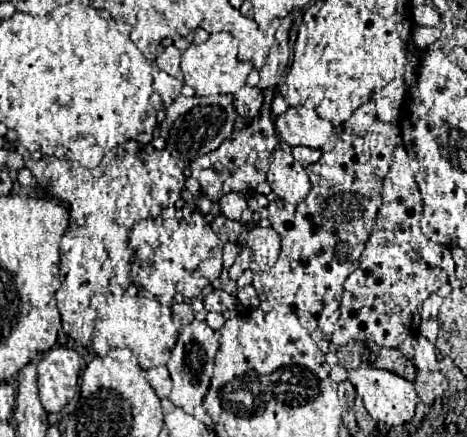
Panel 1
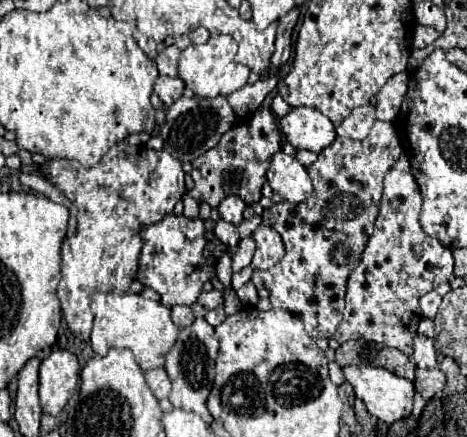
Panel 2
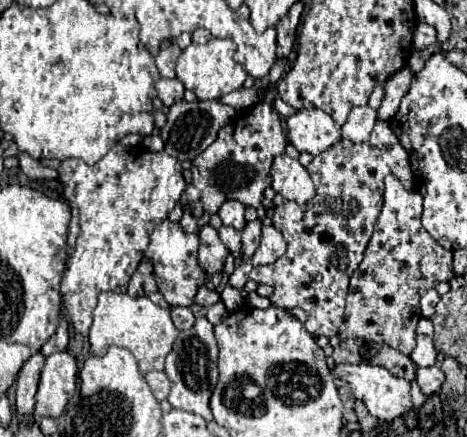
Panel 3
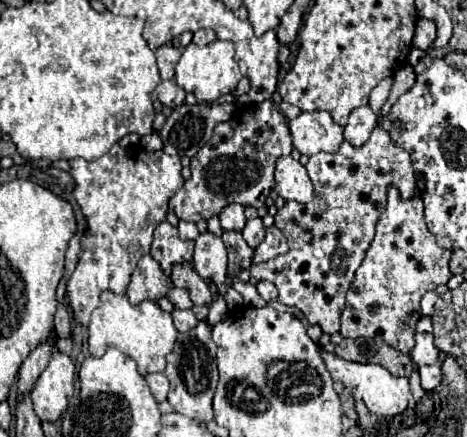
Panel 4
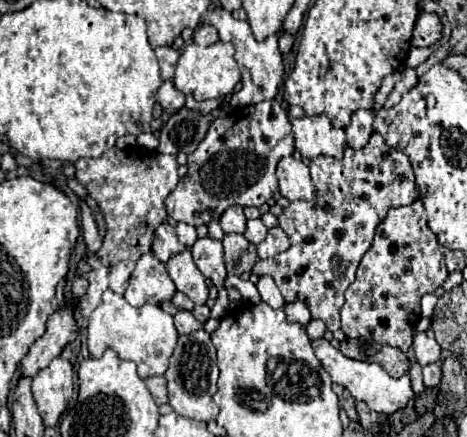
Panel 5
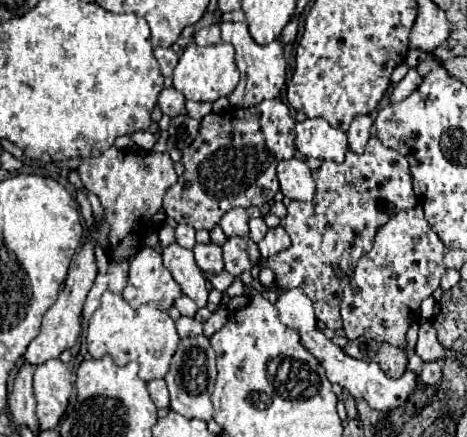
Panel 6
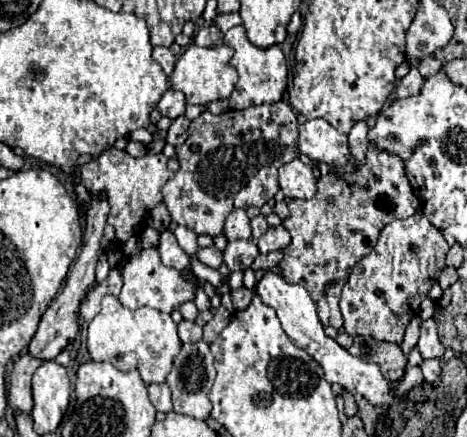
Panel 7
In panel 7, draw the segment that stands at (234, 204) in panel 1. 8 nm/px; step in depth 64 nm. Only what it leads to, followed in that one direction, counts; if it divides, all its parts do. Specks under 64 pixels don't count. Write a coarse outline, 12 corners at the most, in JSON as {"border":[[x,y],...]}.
{"border":[[238,208],[226,218],[228,240],[250,240],[252,228],[246,210]]}

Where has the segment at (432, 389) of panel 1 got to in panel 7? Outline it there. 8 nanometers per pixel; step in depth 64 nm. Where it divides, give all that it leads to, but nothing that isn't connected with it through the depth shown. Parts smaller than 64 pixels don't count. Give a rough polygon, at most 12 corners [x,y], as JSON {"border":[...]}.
{"border":[[424,360],[426,382],[440,376],[440,360]]}

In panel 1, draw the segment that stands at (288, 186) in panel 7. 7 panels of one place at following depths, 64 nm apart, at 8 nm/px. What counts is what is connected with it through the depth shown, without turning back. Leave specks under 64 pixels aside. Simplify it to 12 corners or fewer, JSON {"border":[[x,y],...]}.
{"border":[[276,148],[268,168],[272,192],[300,202],[310,192],[304,166]]}

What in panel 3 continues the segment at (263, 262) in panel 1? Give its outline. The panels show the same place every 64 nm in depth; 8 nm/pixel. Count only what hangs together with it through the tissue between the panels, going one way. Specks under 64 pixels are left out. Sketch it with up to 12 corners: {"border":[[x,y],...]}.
{"border":[[274,226],[262,228],[262,240],[250,262],[272,264],[286,254],[286,240]]}

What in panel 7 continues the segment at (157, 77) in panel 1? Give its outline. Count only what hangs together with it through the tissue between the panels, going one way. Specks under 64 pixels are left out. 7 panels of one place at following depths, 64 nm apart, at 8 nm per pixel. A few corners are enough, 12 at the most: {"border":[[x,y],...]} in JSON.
{"border":[[170,88],[156,108],[170,120],[184,114],[184,94]]}

